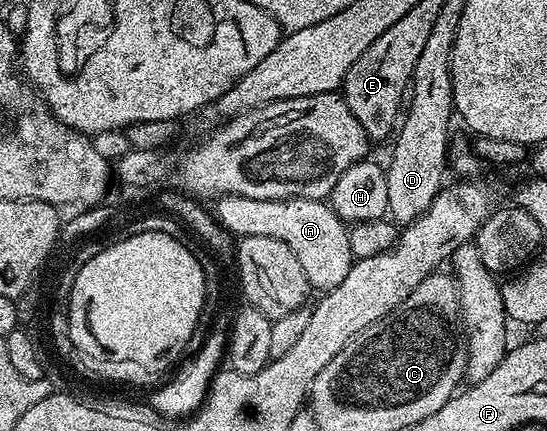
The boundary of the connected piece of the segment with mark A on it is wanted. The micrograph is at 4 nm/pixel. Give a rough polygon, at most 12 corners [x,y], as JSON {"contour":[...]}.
{"contour":[[317,198],[218,199],[232,236],[289,244],[312,287],[352,264],[348,227]]}

